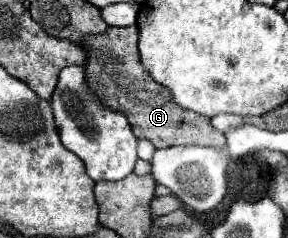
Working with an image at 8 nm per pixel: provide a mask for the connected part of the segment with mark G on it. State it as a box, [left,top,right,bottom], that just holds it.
[83,25,225,149]

